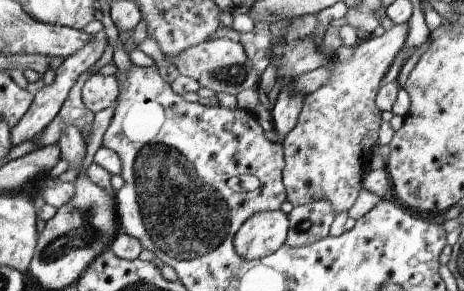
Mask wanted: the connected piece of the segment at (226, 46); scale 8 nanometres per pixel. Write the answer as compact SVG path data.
M225 37L193 46L184 52L180 52L178 56L165 57L168 62L176 64L176 68L182 76L193 78L200 86L210 88L216 94L222 92L236 96L244 89L257 89L261 83L258 78L259 74L254 70L242 43Z

